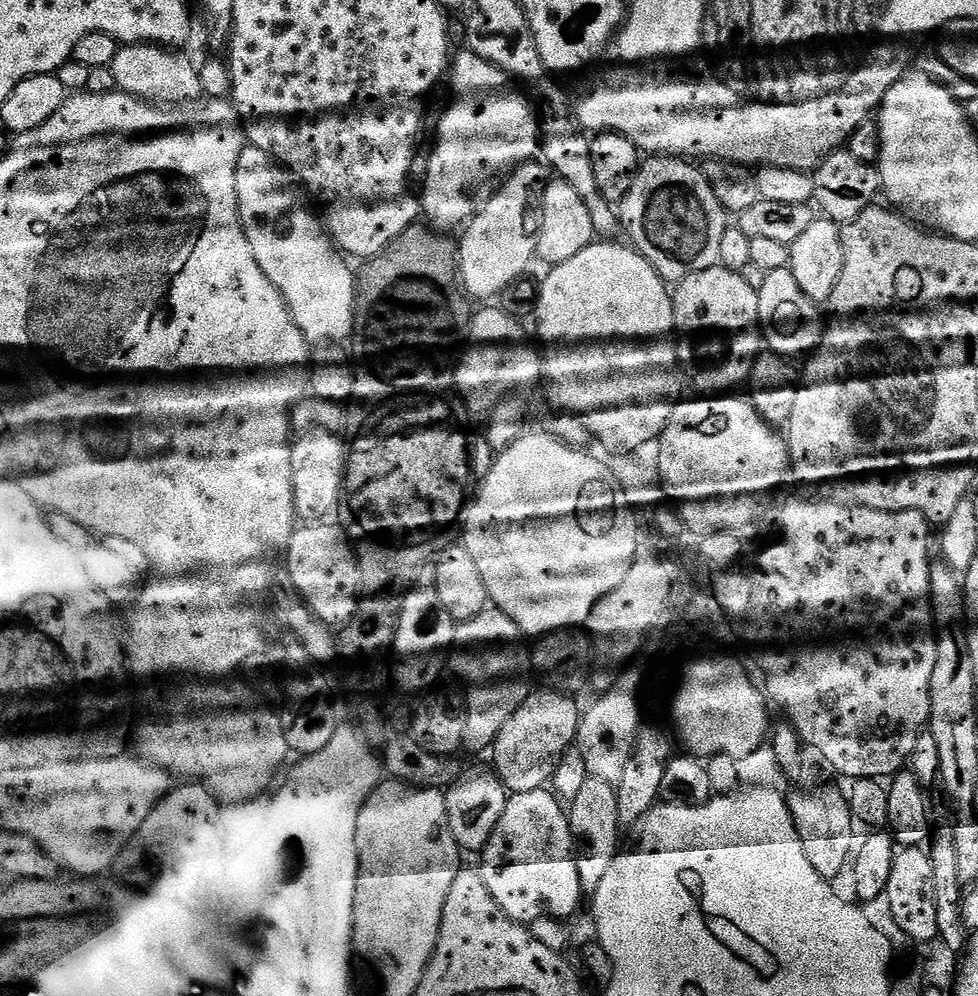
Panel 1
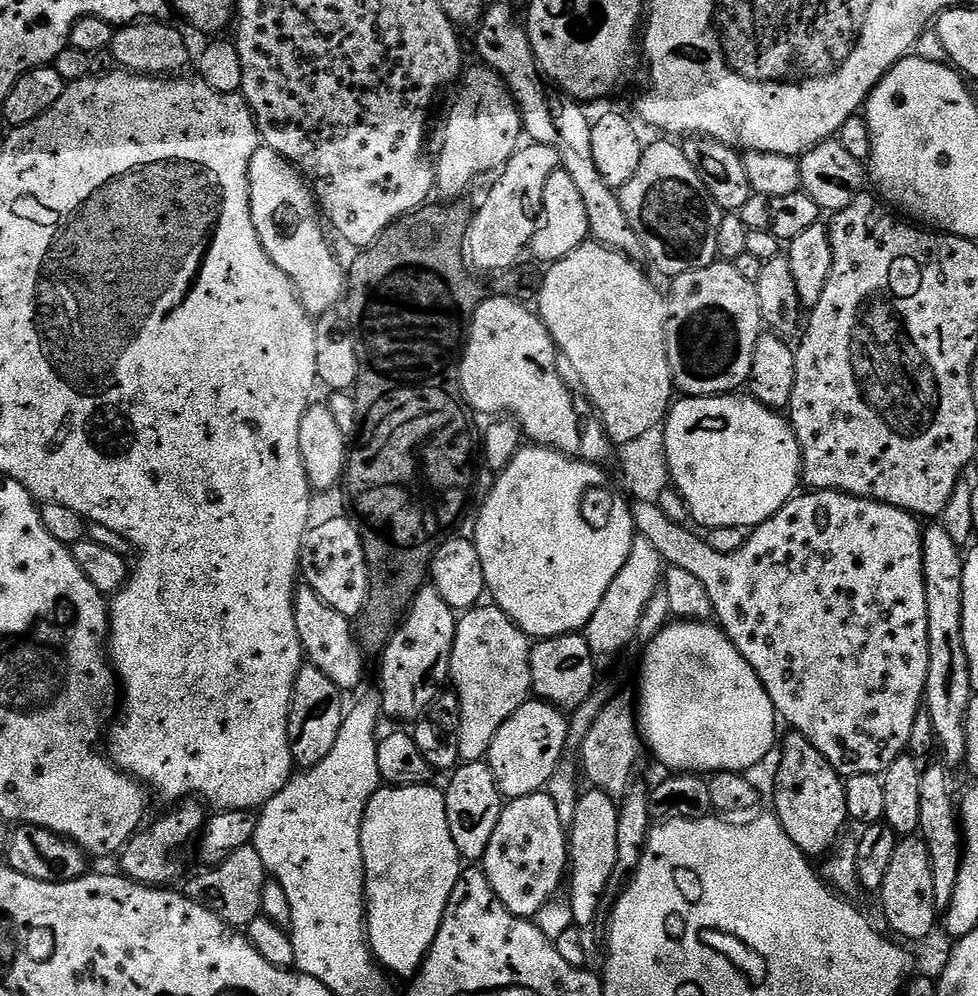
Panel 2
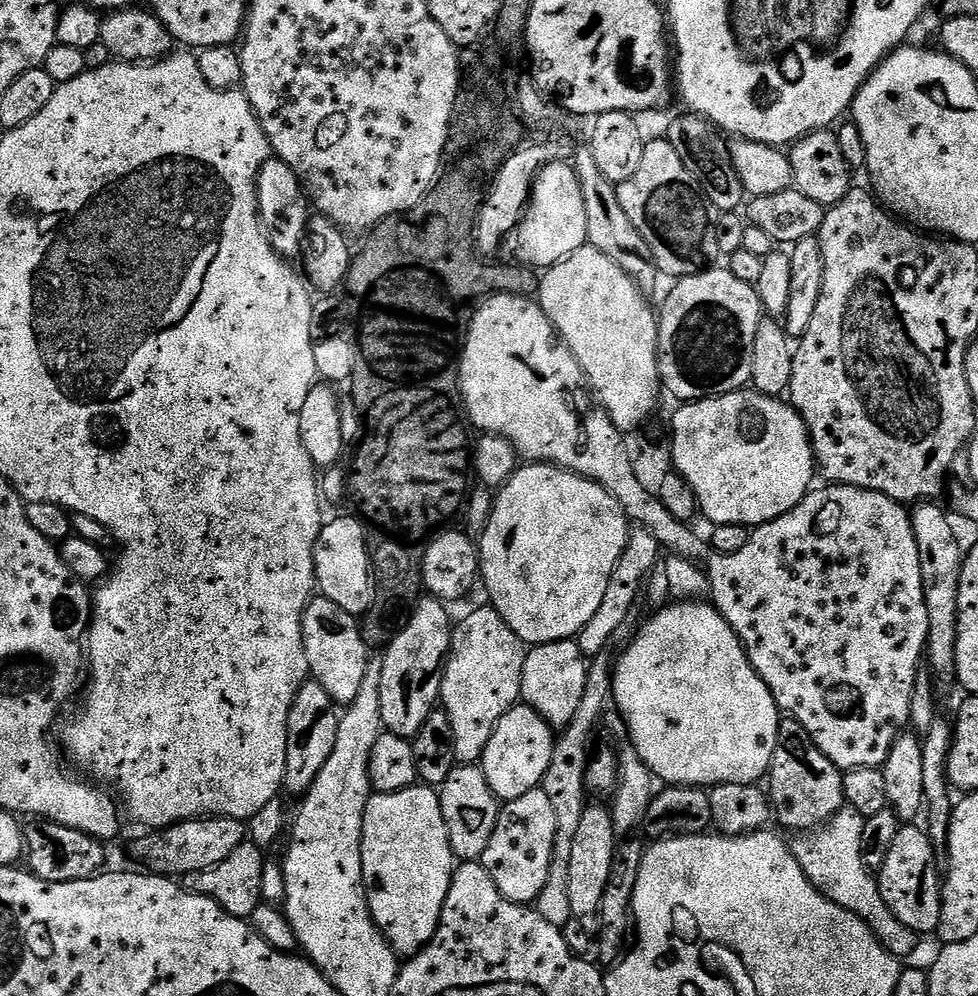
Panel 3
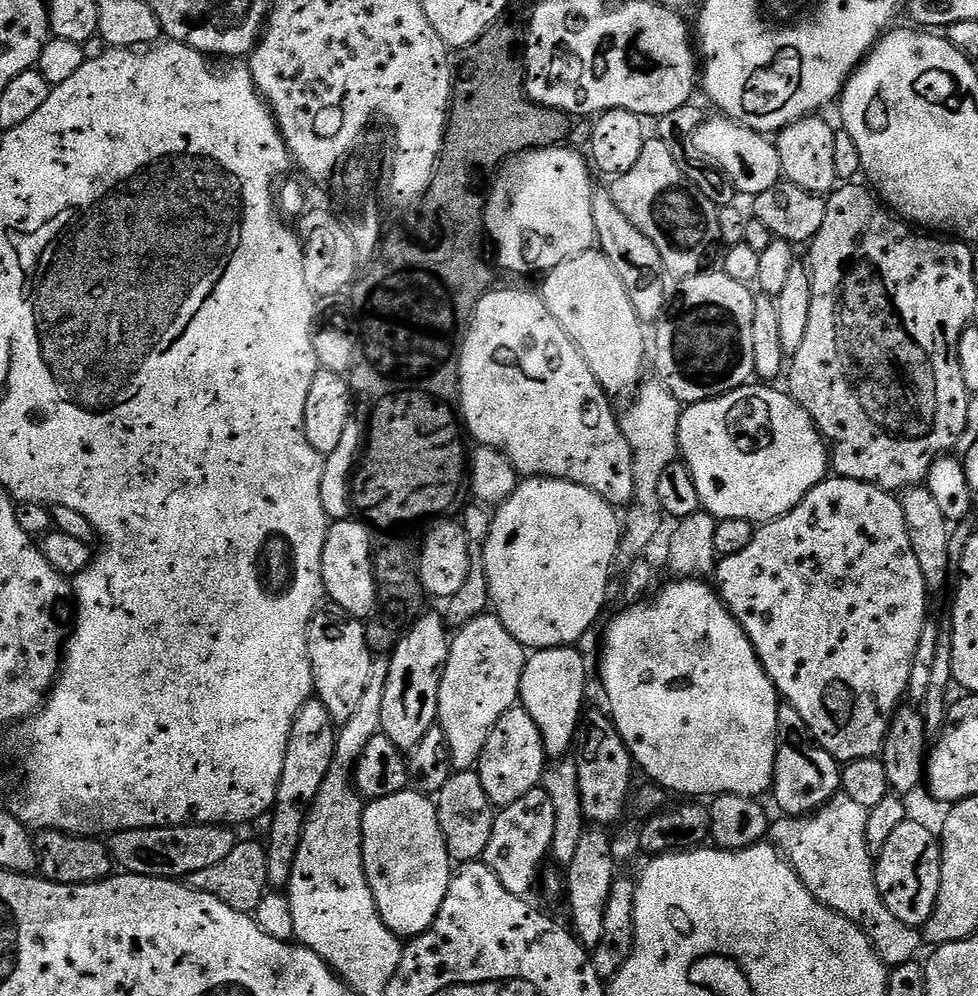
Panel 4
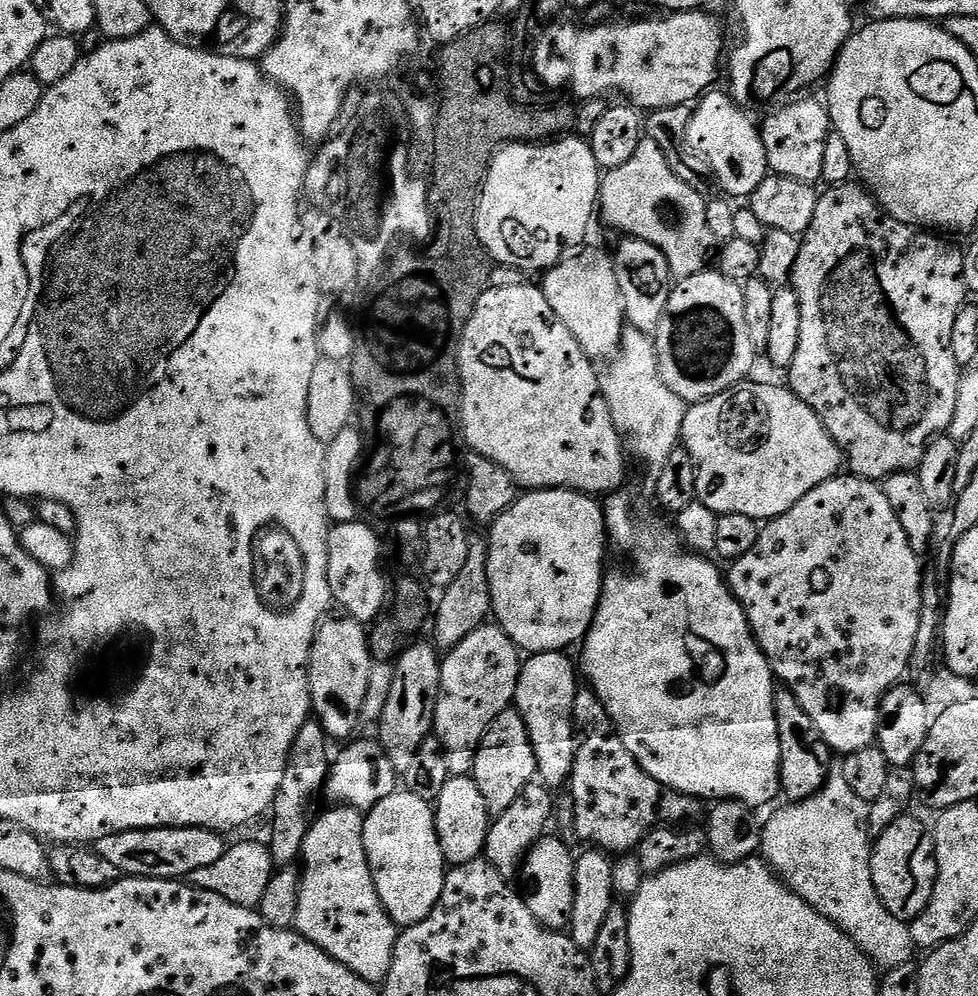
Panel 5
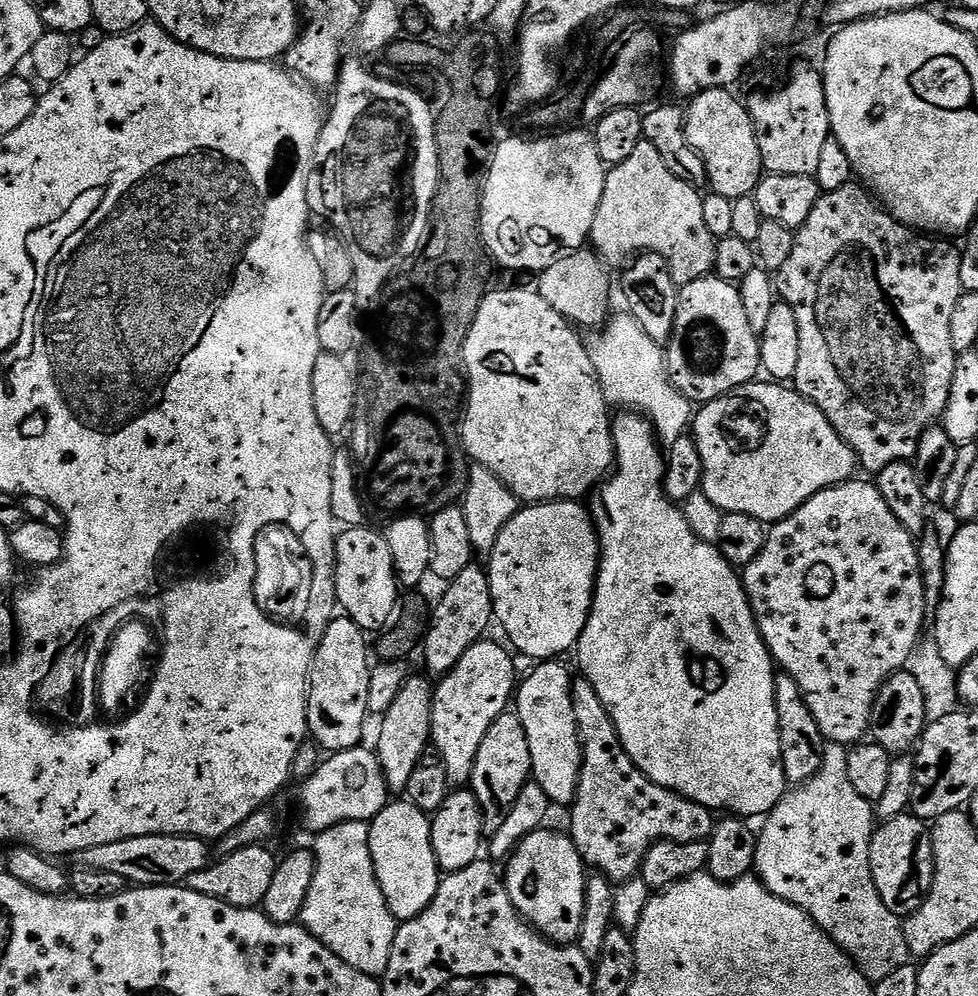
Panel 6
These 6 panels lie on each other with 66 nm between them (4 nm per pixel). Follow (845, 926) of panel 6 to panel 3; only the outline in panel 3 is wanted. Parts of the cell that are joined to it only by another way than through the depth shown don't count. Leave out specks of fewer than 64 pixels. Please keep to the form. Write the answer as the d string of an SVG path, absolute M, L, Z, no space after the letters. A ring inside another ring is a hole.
M845 806L839 808L826 823L810 832L799 833L791 841L790 847L798 866L806 874L806 878L816 887L830 902L850 910L880 940L881 946L890 954L898 958L906 958L916 947L918 934L910 930L910 926L902 926L894 914L890 914L890 906L880 893L879 879L868 868L862 856L862 832L865 817L858 810Z

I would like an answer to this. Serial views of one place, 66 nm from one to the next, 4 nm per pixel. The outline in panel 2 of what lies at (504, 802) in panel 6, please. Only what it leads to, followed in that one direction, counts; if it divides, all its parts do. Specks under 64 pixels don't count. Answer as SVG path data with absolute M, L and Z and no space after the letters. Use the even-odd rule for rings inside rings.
M529 698L494 734L486 757L494 782L505 801L517 800L547 789L556 767L565 757L569 717L555 704L539 698Z

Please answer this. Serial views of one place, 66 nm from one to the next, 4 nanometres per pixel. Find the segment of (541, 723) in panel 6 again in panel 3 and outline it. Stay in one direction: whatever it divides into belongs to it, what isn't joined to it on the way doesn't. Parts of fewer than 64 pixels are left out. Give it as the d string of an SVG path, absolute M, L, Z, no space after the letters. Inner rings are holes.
M575 639L555 640L549 644L538 644L527 649L522 666L520 700L529 704L554 730L563 730L574 717L574 710L586 690L589 661L586 652L576 645Z

